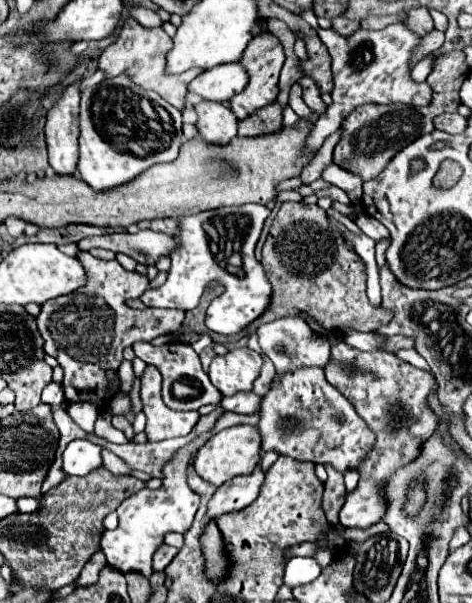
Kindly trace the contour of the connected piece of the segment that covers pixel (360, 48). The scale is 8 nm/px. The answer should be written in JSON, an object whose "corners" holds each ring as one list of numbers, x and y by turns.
{"corners":[[392,23,380,31,358,27,352,35,344,37,334,29,318,29,318,37,328,47,332,57,332,73,334,73,334,91,332,105,324,115,318,117,310,137,308,149,318,151,328,135,340,129,342,119,358,105,364,103,404,103,412,107,422,107,430,103,432,89,426,83,416,83,412,79,412,51,420,45,420,35,410,31,404,23]]}

